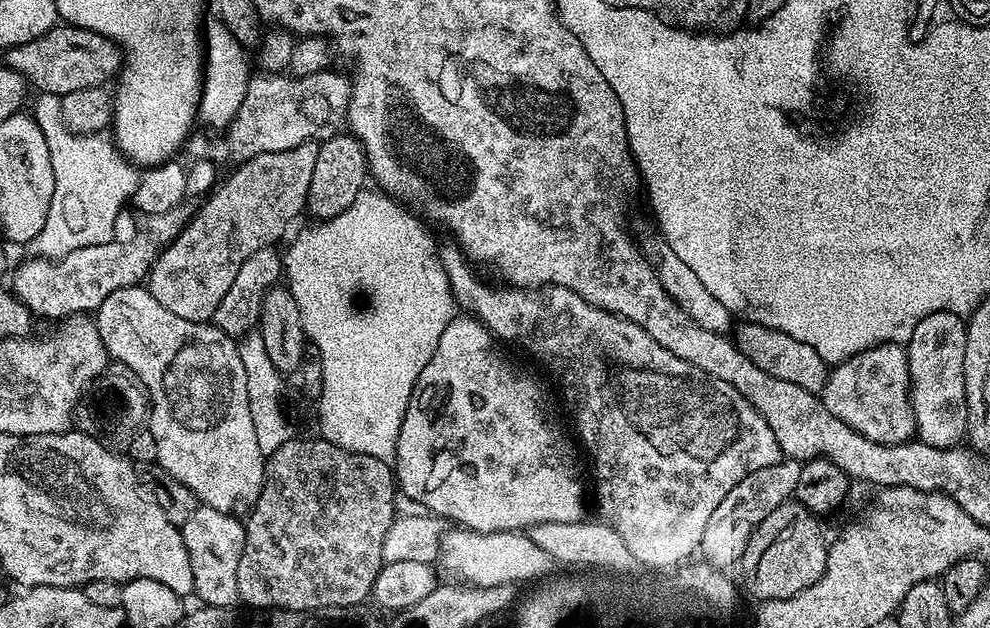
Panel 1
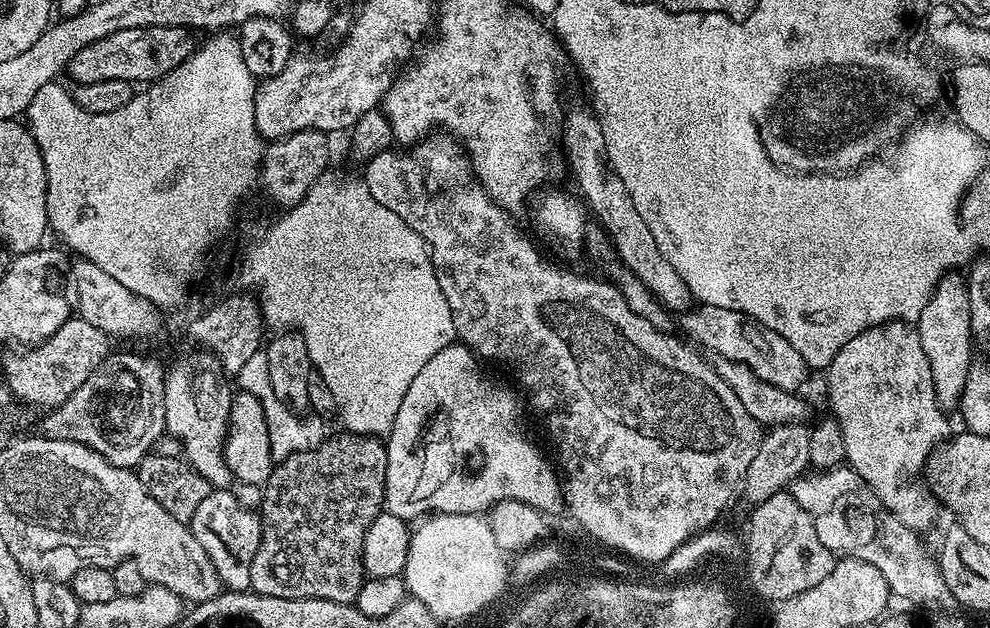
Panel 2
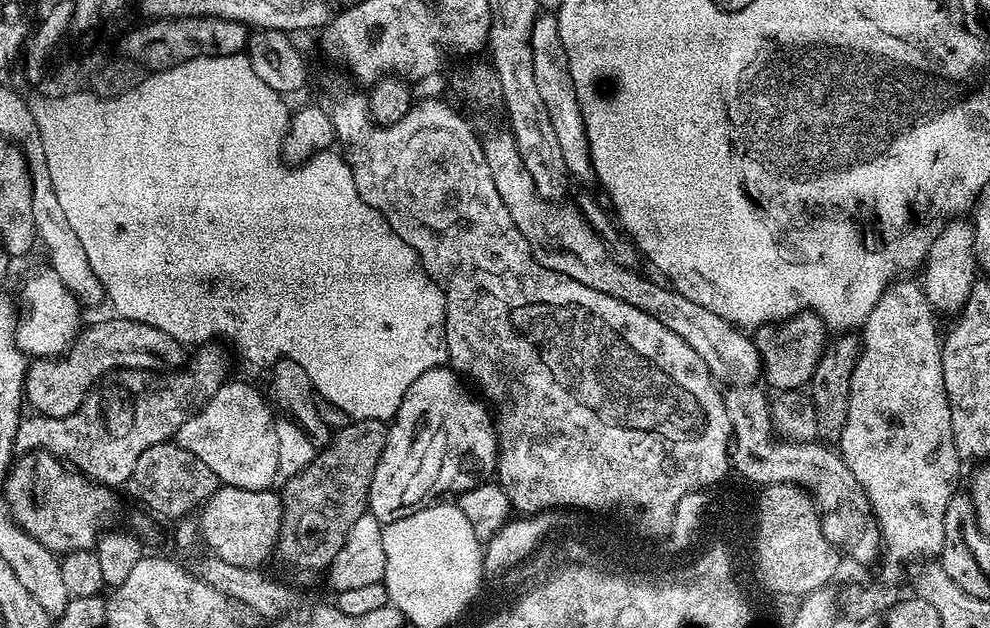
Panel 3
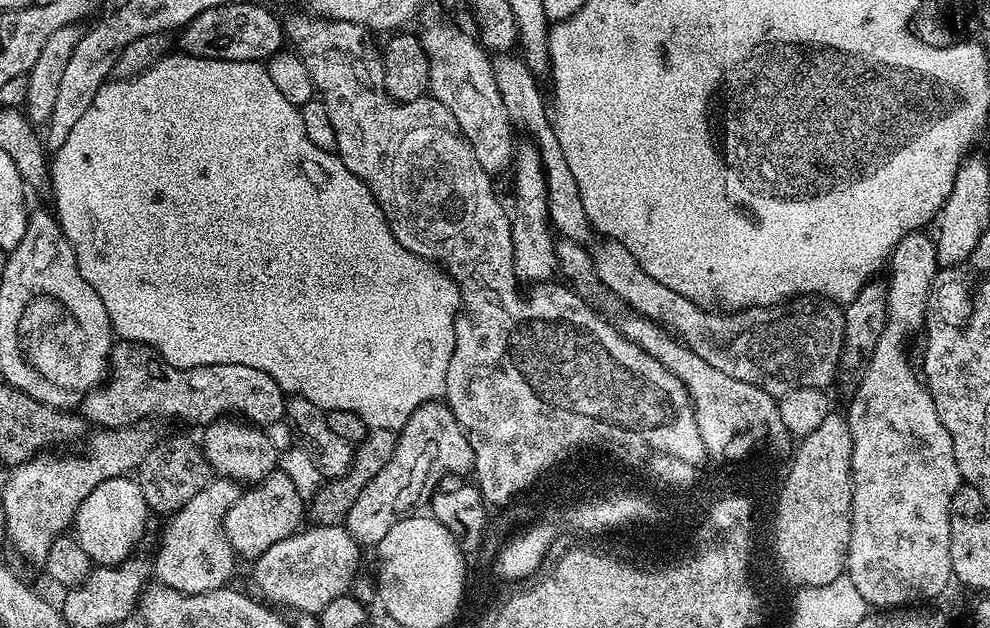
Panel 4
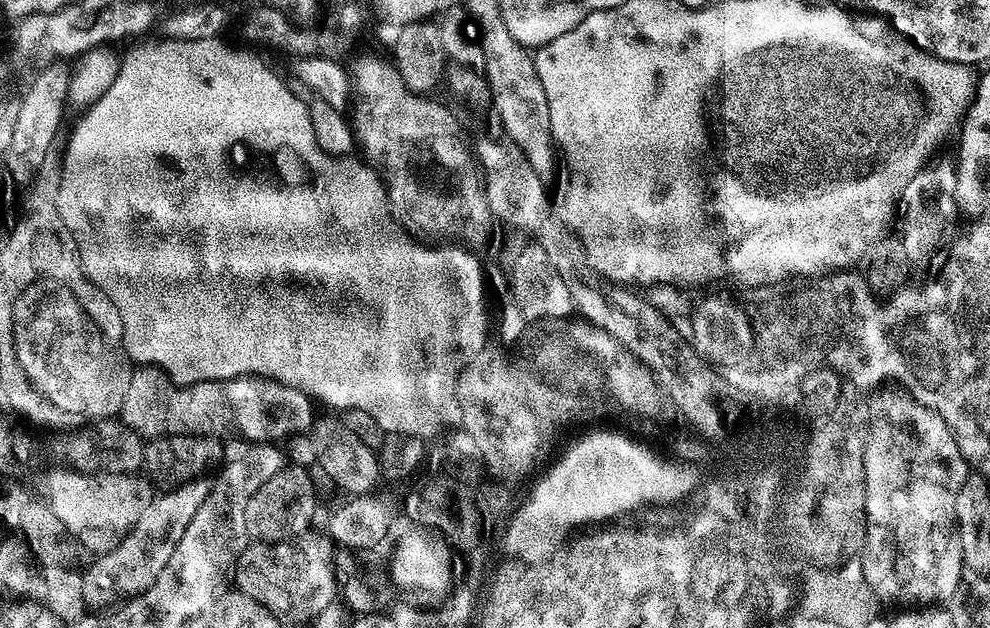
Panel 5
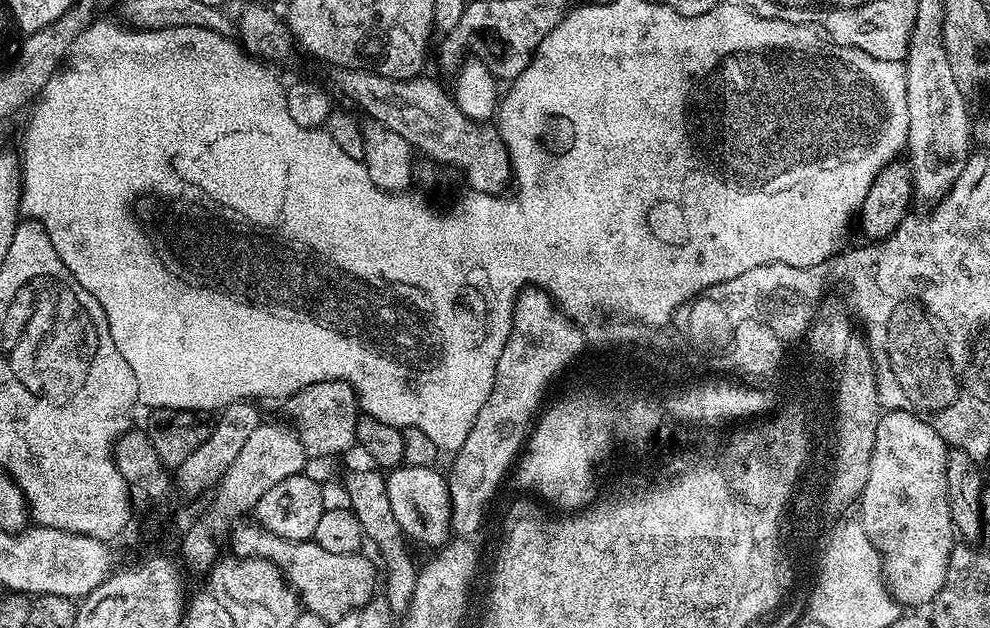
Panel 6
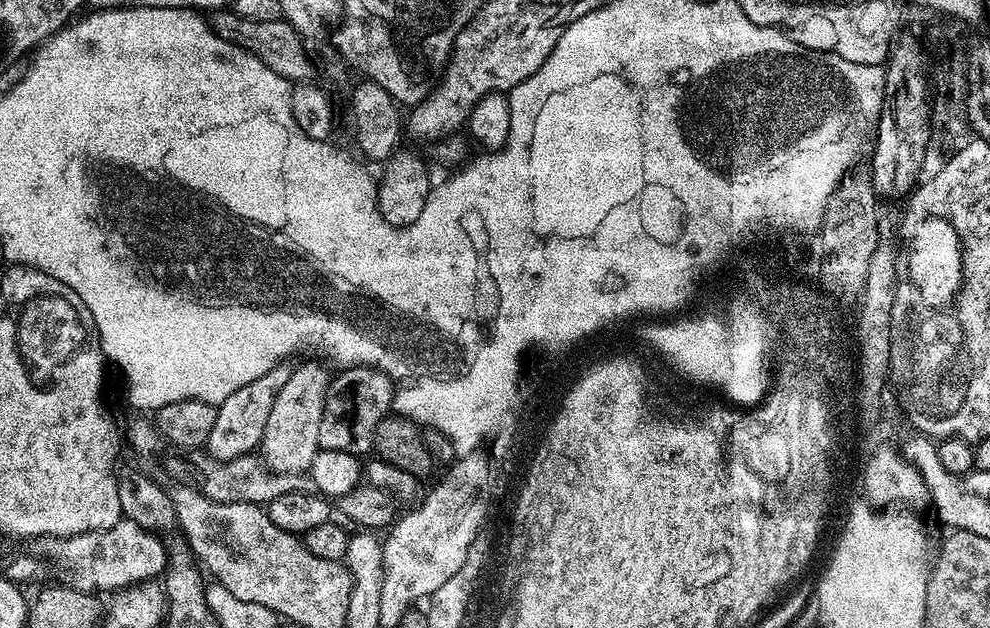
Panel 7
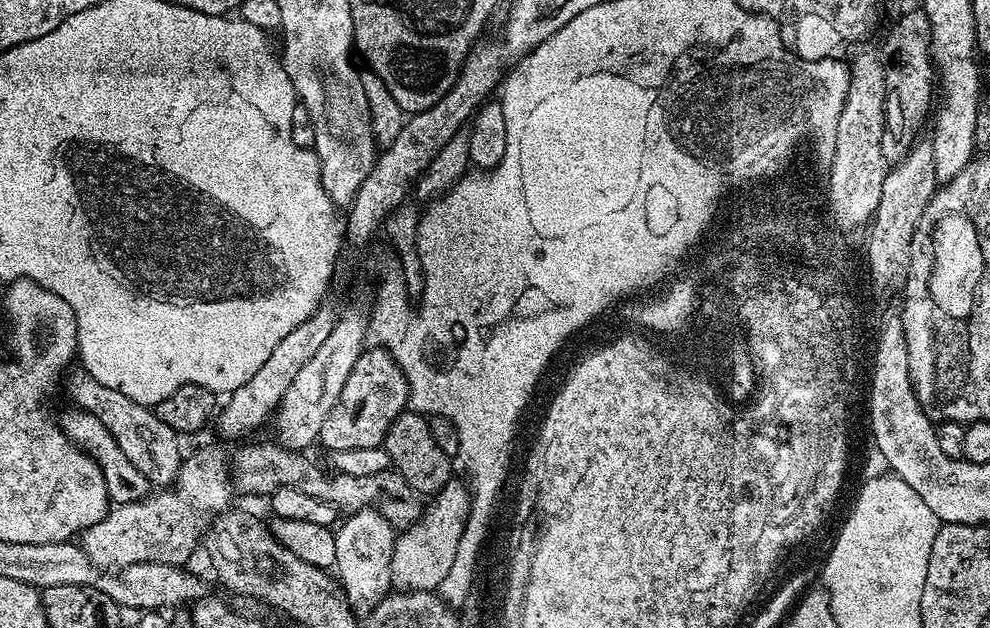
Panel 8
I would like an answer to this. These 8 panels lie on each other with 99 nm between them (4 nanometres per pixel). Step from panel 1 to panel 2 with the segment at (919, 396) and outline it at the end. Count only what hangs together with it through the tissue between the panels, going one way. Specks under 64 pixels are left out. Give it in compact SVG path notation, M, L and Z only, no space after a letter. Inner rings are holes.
M946 274L934 290L930 302L922 310L914 327L922 338L922 350L930 362L930 374L936 379L936 400L945 410L955 409L966 384L968 370L974 363L972 344L974 337L970 324L970 298L966 280L960 274Z

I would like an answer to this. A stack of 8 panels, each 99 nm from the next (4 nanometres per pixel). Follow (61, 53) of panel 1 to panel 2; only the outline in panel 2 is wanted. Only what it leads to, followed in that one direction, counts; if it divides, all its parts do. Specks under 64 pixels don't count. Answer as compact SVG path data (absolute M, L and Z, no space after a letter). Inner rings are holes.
M167 27L114 30L114 34L106 34L106 38L102 38L98 42L90 42L90 46L86 46L86 50L78 50L78 54L74 54L72 59L70 73L72 72L77 85L122 79L131 81L136 86L147 86L162 79L166 74L174 72L178 66L189 63L192 57L197 55L198 40L195 40L192 36L195 35L187 28Z

